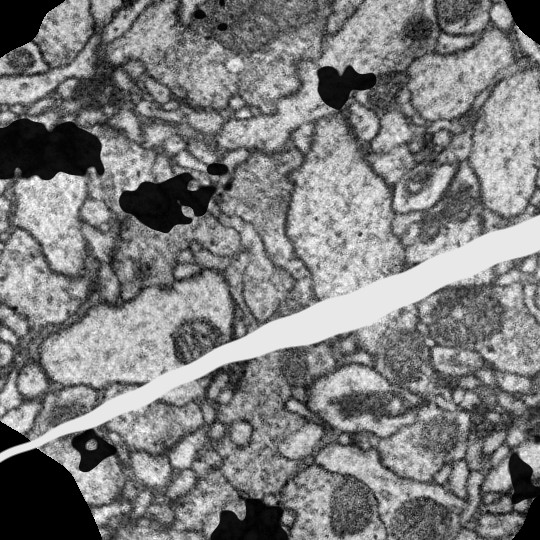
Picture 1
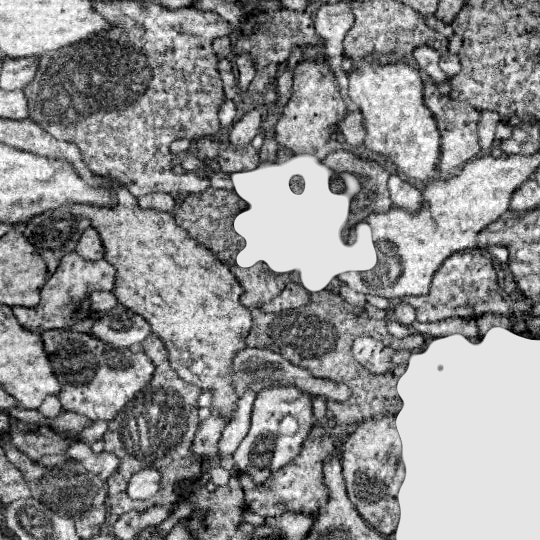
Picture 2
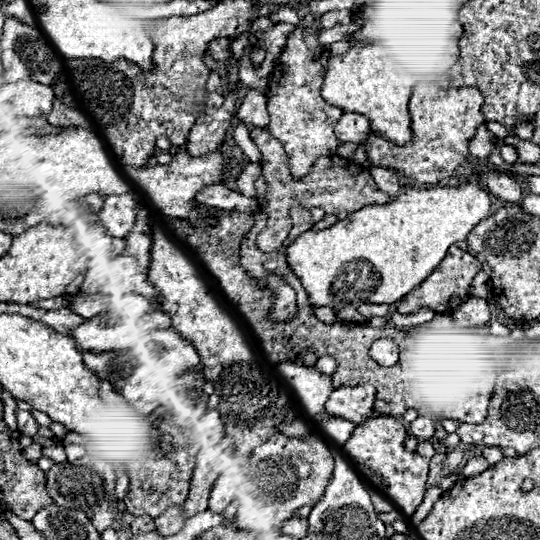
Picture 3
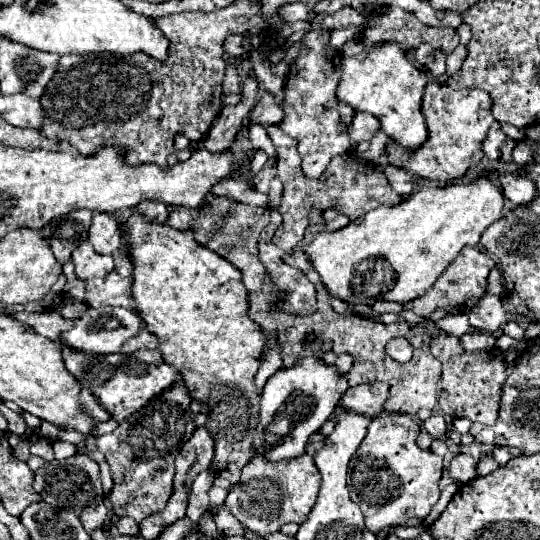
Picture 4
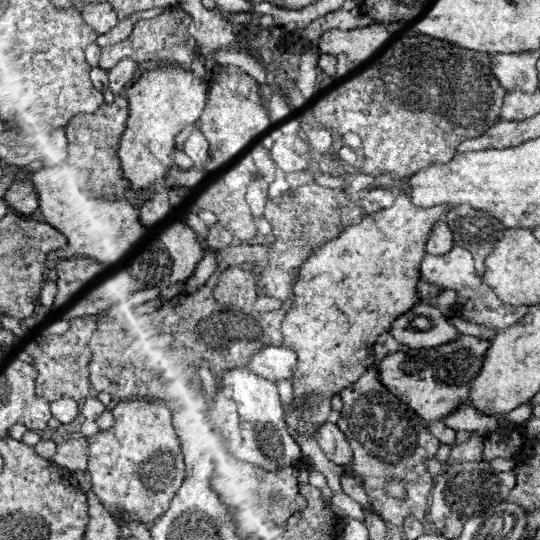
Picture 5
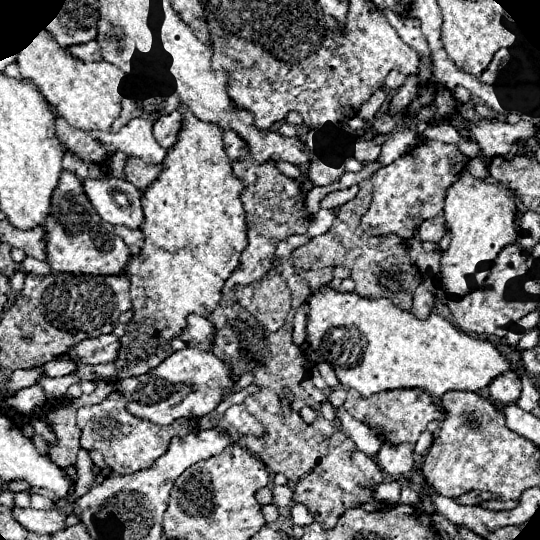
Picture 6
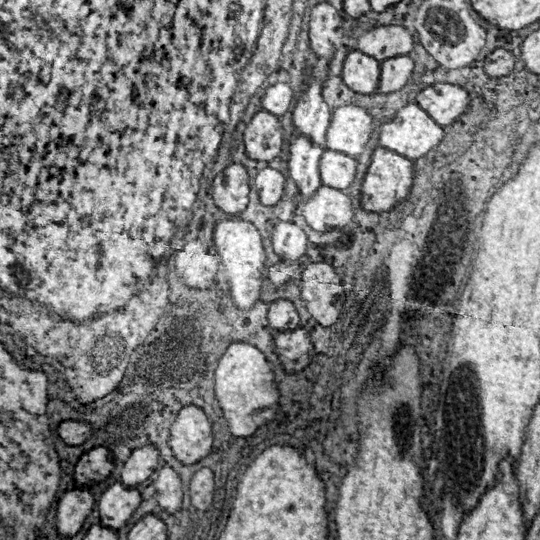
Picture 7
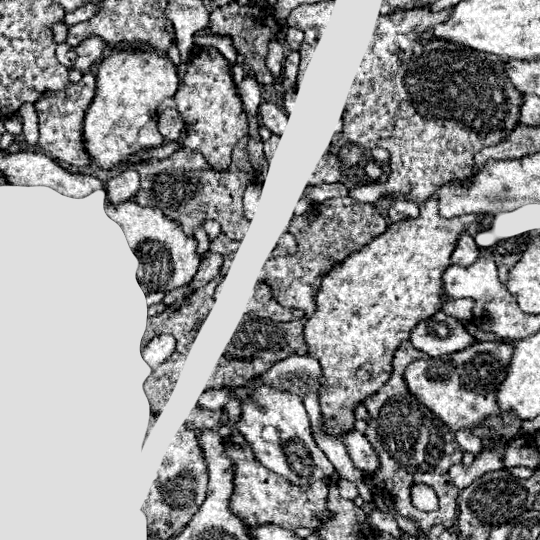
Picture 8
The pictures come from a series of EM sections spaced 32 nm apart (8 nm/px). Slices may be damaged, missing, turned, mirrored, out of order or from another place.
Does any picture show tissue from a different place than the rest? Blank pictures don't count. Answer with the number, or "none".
7

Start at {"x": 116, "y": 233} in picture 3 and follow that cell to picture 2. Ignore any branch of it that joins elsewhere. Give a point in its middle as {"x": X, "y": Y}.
{"x": 91, "y": 247}

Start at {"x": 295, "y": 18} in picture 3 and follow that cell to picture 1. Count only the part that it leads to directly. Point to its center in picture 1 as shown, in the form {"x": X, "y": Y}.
{"x": 68, "y": 90}

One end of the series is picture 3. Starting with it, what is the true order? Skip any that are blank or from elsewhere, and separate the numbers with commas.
3, 4, 1, 6, 5, 8, 2

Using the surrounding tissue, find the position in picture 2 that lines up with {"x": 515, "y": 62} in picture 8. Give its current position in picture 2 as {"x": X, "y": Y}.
{"x": 32, "y": 59}

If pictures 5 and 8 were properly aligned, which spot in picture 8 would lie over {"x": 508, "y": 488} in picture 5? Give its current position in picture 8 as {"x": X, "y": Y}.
{"x": 533, "y": 497}

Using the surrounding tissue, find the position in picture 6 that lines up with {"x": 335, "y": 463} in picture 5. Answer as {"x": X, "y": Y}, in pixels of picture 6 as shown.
{"x": 87, "y": 362}

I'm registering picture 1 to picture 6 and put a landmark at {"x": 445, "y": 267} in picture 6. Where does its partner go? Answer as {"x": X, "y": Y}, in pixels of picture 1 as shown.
{"x": 85, "y": 251}

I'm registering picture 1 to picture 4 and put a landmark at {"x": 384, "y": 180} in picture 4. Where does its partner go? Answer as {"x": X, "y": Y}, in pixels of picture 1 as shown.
{"x": 117, "y": 270}

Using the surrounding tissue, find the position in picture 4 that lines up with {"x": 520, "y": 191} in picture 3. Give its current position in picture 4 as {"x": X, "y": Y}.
{"x": 532, "y": 192}

